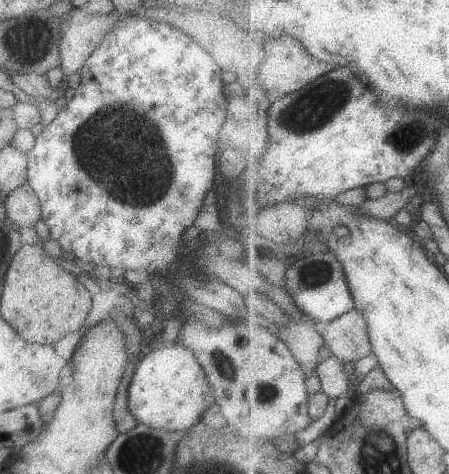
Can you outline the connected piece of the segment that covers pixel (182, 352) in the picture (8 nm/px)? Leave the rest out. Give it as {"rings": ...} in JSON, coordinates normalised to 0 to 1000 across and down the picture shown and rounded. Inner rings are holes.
{"rings":[[[390,719],[367,724],[312,757],[290,795],[281,842],[281,863],[305,895],[365,909],[408,911],[448,888],[457,869],[477,863],[472,827],[450,774],[423,736],[392,728]]]}

